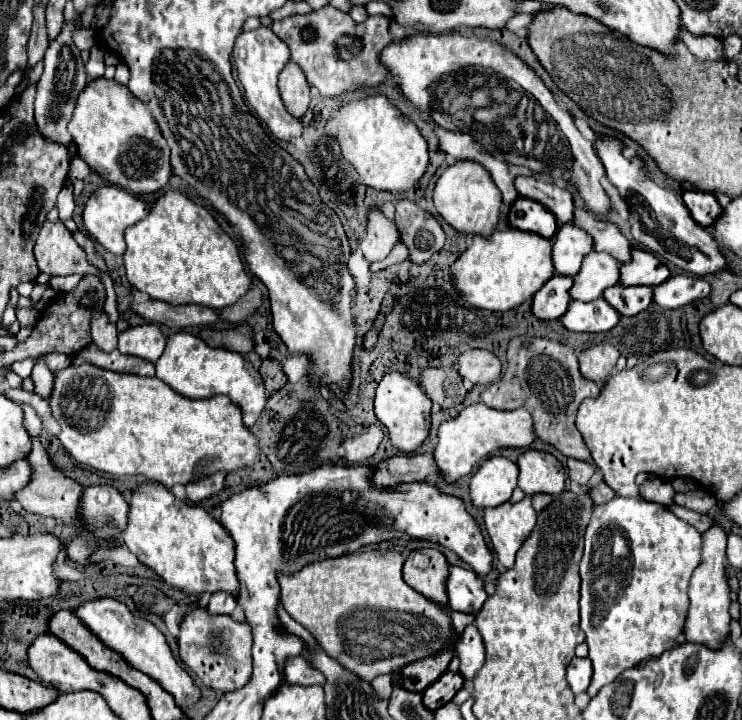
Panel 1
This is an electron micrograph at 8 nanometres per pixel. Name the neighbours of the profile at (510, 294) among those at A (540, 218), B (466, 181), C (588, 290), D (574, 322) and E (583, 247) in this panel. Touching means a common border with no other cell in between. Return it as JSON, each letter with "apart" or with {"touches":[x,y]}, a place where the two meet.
{"A":{"touches":[531,232]},"B":{"touches":[485,237]},"C":"apart","D":"apart","E":{"touches":[552,256]}}

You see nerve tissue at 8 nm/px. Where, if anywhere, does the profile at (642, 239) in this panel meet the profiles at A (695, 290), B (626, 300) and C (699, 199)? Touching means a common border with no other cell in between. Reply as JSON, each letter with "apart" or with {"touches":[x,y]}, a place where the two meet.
{"A":{"touches":[692,274]},"B":"apart","C":{"touches":[689,213]}}

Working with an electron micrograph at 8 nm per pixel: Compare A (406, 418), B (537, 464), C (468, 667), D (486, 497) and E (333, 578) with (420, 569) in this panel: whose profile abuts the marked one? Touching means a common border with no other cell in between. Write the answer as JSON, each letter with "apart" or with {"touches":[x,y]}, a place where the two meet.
{"A":"apart","B":"apart","C":"apart","D":"apart","E":{"touches":[417,590]}}

